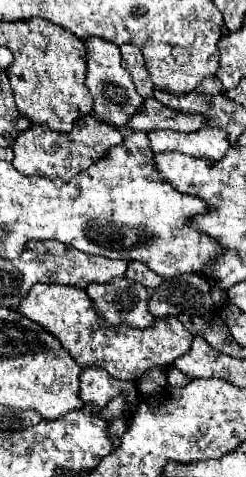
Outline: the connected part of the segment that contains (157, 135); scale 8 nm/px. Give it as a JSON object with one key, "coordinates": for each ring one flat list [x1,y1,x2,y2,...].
{"coordinates":[[202,127,200,131,192,131,192,133,150,131,148,139,154,153,180,151,192,157,214,159,214,161,222,159,230,147,226,133,222,129,212,129,212,127]]}

